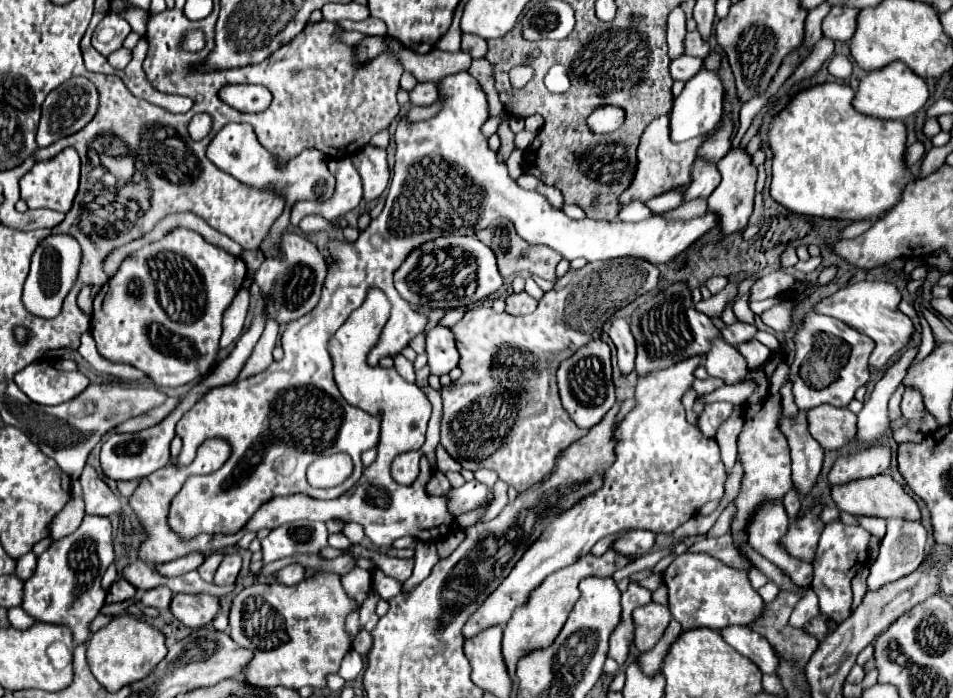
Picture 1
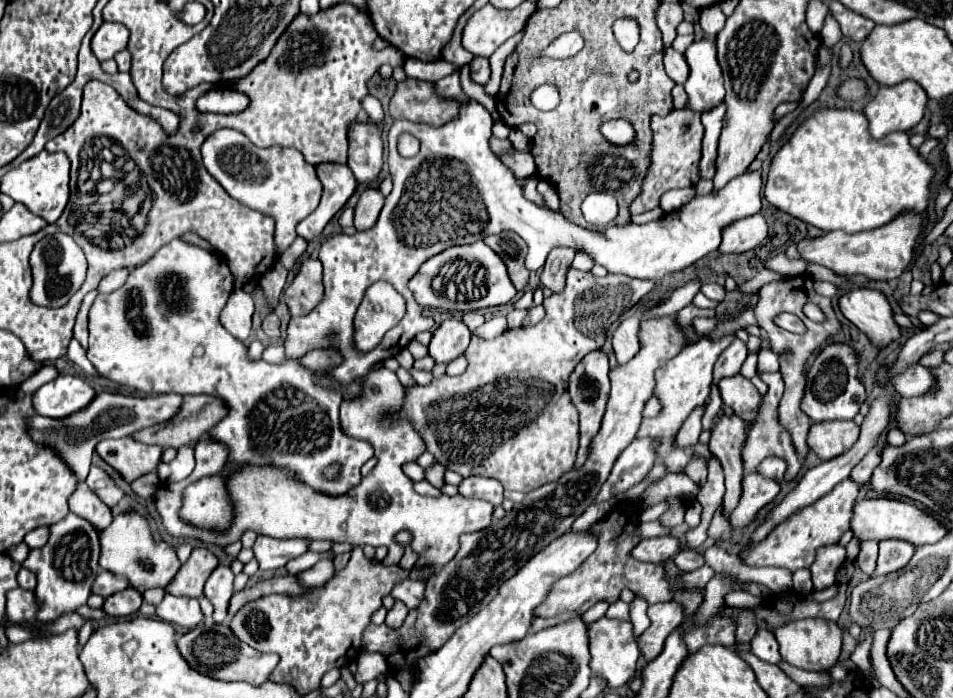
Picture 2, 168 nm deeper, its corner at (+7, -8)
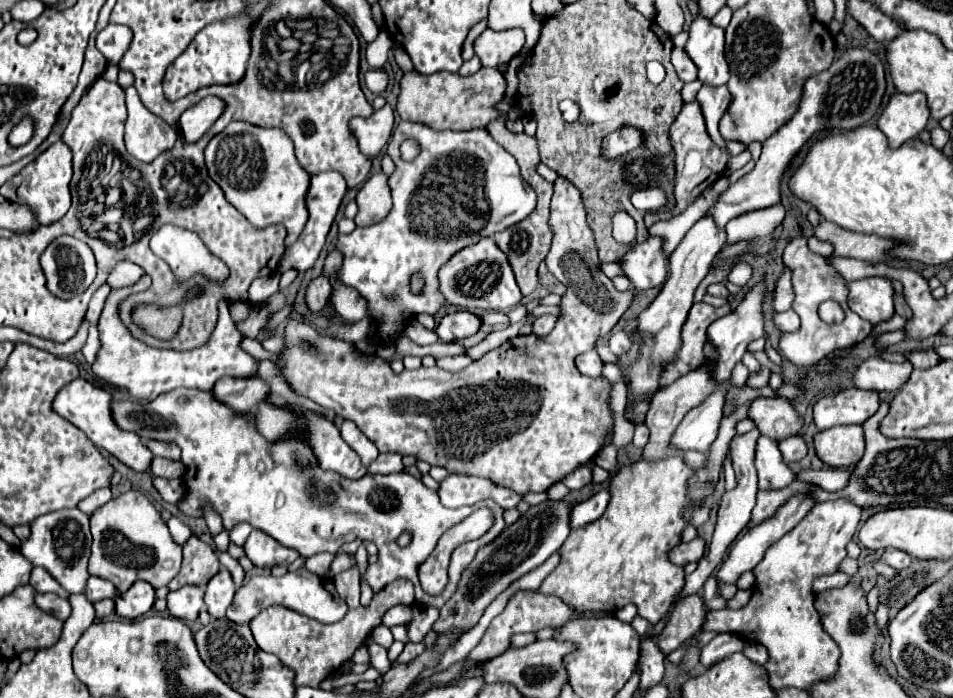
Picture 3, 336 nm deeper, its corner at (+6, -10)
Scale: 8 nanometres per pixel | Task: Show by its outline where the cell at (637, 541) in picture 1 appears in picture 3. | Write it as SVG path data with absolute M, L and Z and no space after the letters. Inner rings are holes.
M702 537L690 541L690 543L680 543L678 547L674 547L670 551L670 561L676 565L686 565L690 561L698 561L700 557L704 557L704 549L706 549L706 541Z

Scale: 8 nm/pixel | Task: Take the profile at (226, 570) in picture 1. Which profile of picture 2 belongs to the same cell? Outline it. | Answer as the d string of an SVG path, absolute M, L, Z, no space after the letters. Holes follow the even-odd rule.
M219 565L205 583L205 597L213 603L213 621L223 623L227 619L229 599L233 595L233 573L229 567Z

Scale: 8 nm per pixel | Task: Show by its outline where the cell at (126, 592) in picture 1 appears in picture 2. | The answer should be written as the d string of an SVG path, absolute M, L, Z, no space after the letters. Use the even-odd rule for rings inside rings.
M129 587L129 589L123 589L123 591L107 597L103 609L111 617L125 617L129 613L135 613L141 607L141 603L143 603L141 593L135 591L133 587Z

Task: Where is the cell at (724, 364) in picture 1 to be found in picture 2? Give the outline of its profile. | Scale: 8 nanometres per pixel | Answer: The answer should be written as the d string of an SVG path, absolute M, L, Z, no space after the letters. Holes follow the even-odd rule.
M737 373L735 377L723 377L723 381L719 381L717 387L719 387L723 403L731 407L735 415L739 415L741 419L749 423L755 421L761 395L757 393L757 389L747 377L743 377L741 373Z

